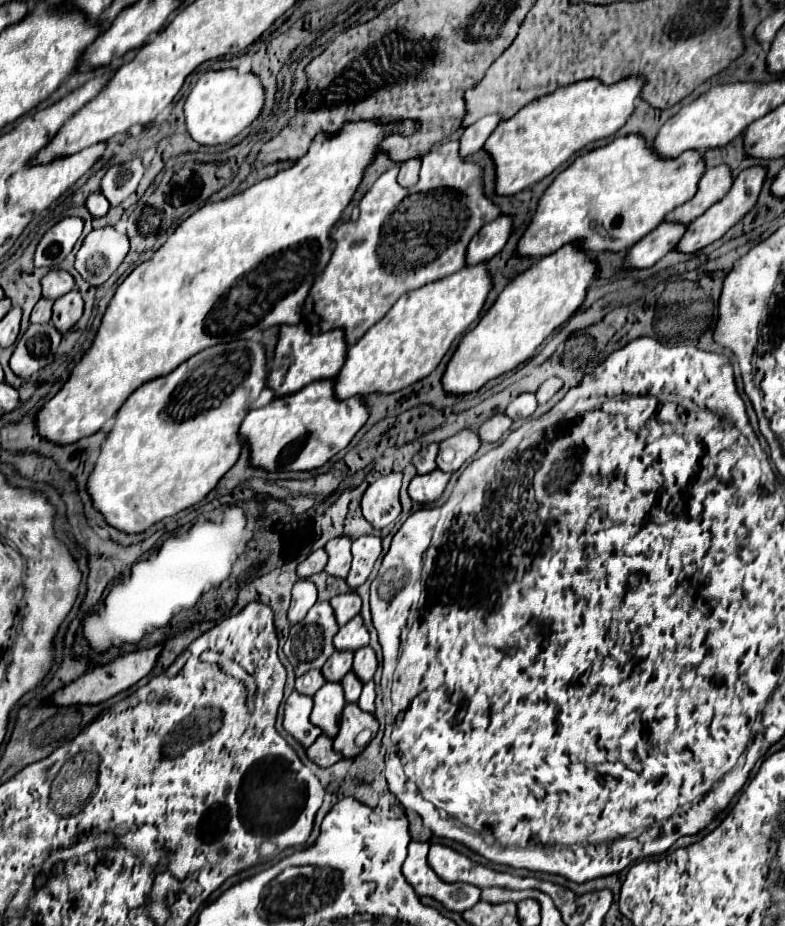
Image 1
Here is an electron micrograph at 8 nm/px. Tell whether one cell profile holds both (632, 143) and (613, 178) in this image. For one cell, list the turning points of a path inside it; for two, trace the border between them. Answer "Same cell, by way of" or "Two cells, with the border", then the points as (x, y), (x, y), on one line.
Same cell, by way of (618, 154)

